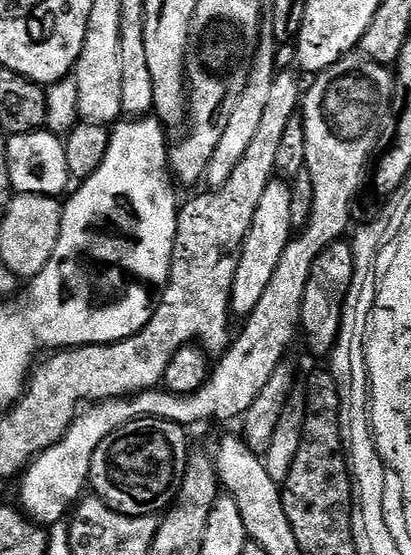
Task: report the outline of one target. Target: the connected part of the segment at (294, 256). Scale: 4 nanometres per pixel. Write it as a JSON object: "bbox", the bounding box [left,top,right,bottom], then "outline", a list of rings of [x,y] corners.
{"bbox":[19,53,393,525],"outline":[[[350,53],[345,58],[338,61],[335,65],[331,65],[326,71],[316,72],[313,84],[306,86],[303,91],[303,98],[299,104],[299,114],[303,121],[303,129],[306,131],[306,161],[305,168],[311,173],[311,185],[315,185],[315,201],[311,205],[311,217],[307,221],[307,225],[300,228],[296,232],[294,238],[289,240],[287,249],[283,249],[283,257],[279,257],[279,265],[275,269],[275,274],[271,277],[271,282],[267,284],[266,291],[263,292],[263,297],[259,297],[259,305],[255,305],[255,309],[251,309],[251,313],[244,316],[243,323],[245,328],[241,332],[236,332],[235,338],[232,340],[231,346],[224,355],[216,362],[212,368],[211,378],[208,383],[203,385],[203,389],[199,389],[190,395],[176,395],[164,389],[154,389],[151,391],[141,391],[138,395],[130,395],[124,399],[105,399],[101,403],[95,403],[86,406],[84,410],[78,414],[77,418],[73,420],[73,424],[67,429],[67,433],[55,445],[51,445],[51,449],[47,449],[38,455],[28,467],[25,468],[23,474],[20,476],[19,484],[21,483],[21,503],[19,507],[24,514],[28,515],[34,523],[38,525],[52,525],[64,520],[66,516],[74,510],[75,504],[86,494],[87,484],[89,483],[89,470],[91,469],[91,461],[95,457],[95,449],[99,449],[99,445],[111,433],[115,433],[123,425],[127,425],[132,419],[162,419],[163,421],[171,421],[172,423],[179,423],[182,425],[190,425],[189,423],[205,423],[208,419],[217,418],[221,423],[229,423],[232,419],[240,420],[247,413],[247,409],[251,409],[251,405],[255,405],[255,397],[259,397],[259,393],[267,385],[267,381],[271,381],[271,377],[275,374],[275,369],[279,369],[279,365],[286,358],[285,350],[293,343],[293,338],[298,338],[299,328],[301,325],[301,310],[303,309],[303,289],[307,289],[307,281],[311,277],[311,265],[315,265],[315,257],[319,257],[319,253],[323,253],[323,249],[327,249],[327,245],[338,242],[342,238],[341,235],[345,230],[350,230],[351,212],[353,210],[353,201],[357,198],[357,192],[360,191],[362,183],[365,182],[365,166],[369,163],[369,158],[373,156],[373,150],[377,148],[377,138],[381,136],[381,128],[389,114],[389,103],[393,99],[393,71],[390,70],[386,64],[376,63],[370,59],[362,57],[357,53]]]}

